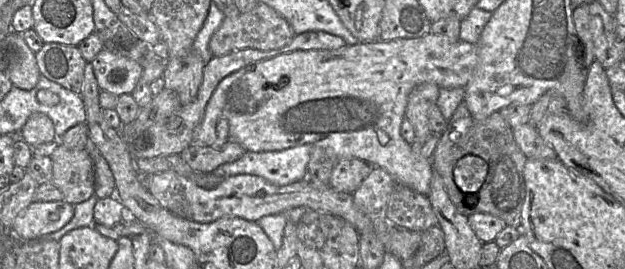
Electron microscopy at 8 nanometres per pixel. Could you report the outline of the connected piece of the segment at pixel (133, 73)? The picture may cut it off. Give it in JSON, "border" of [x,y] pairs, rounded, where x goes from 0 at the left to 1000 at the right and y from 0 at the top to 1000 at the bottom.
{"border":[[[165,178],[146,227],[160,335],[186,357],[210,349],[226,290],[224,230],[179,178]]]}

